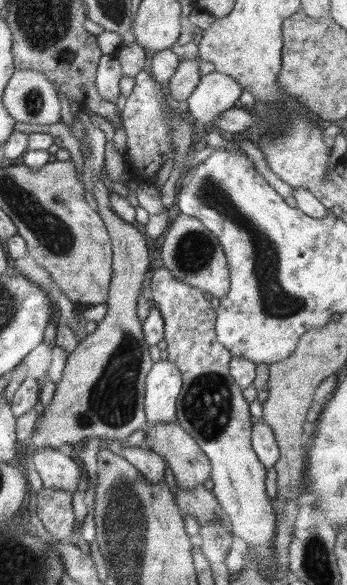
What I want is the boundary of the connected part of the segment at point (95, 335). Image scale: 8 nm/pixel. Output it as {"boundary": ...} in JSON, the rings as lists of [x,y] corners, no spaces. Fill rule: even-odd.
{"boundary":[[[97,173],[93,183],[93,196],[97,202],[97,212],[102,218],[105,228],[112,240],[112,269],[109,298],[107,298],[107,314],[98,323],[93,333],[88,334],[83,342],[78,343],[75,350],[69,353],[61,379],[56,384],[53,399],[44,407],[43,417],[39,418],[39,426],[30,440],[21,446],[21,451],[37,452],[41,448],[61,450],[63,446],[73,446],[89,438],[100,438],[114,444],[124,442],[125,438],[135,430],[146,428],[149,420],[145,416],[144,396],[146,378],[153,366],[148,344],[142,331],[142,322],[137,316],[137,299],[141,293],[142,283],[148,278],[149,256],[147,242],[143,234],[131,223],[125,222],[109,206],[110,193],[105,185],[105,174]]]}

